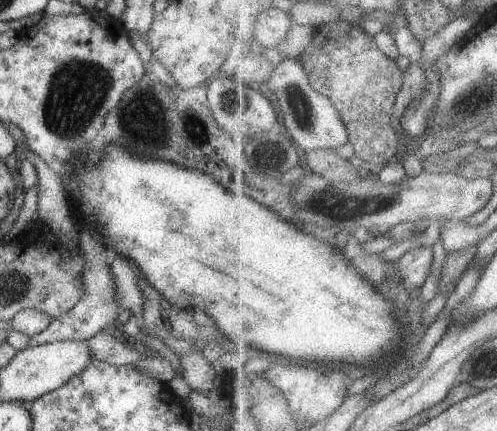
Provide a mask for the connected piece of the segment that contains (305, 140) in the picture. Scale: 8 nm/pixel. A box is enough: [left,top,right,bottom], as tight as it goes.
[268,58,351,153]

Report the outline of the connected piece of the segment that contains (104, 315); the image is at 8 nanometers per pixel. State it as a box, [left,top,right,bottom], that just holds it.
[29,221,122,347]

